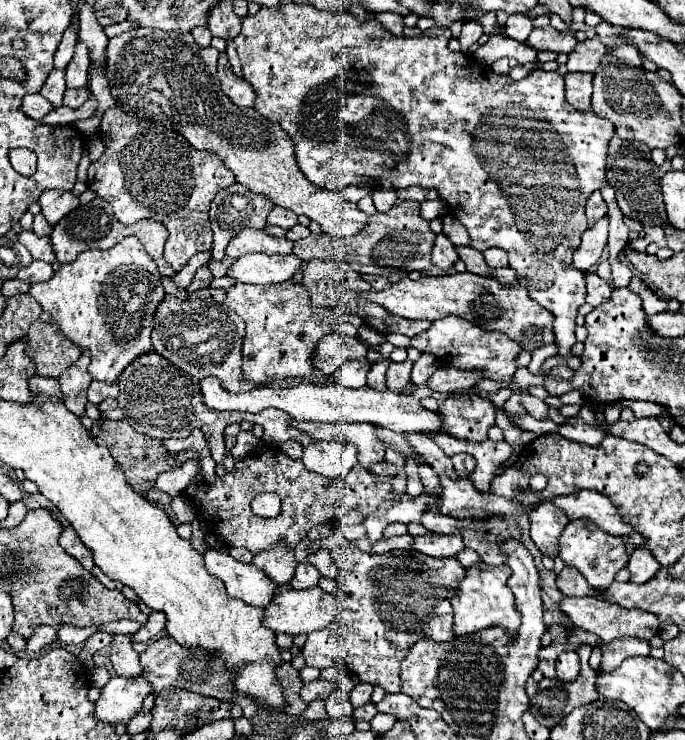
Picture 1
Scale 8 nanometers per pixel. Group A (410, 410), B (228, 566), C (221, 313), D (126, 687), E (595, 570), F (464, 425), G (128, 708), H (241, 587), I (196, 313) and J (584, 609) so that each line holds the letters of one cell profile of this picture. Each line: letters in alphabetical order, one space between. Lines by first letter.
A
B H
C I
D G
E
F
J

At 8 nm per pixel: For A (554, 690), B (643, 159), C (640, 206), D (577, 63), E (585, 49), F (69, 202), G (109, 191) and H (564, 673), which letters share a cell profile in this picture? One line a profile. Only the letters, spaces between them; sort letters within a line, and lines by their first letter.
A
B C
D E
F
G
H

